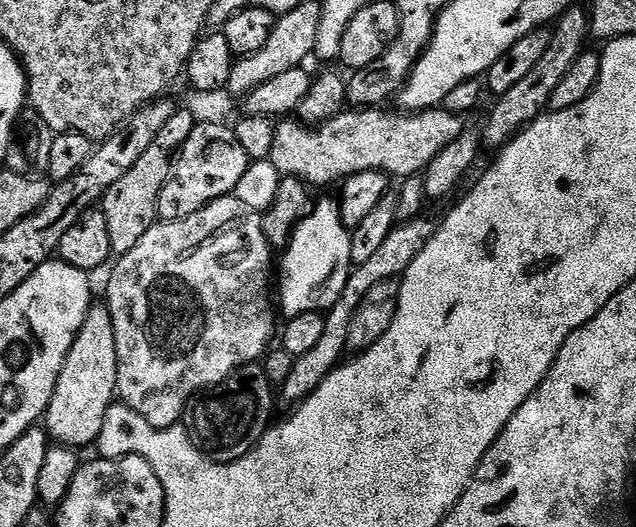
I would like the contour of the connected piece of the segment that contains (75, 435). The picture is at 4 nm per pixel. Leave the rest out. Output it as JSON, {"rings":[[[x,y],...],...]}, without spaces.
{"rings":[[[90,304],[87,319],[83,319],[83,327],[79,335],[75,335],[75,343],[63,363],[63,371],[59,371],[51,403],[45,408],[43,418],[44,428],[56,444],[78,451],[96,442],[99,431],[103,431],[103,419],[107,419],[107,411],[117,397],[115,323],[108,304],[97,304]]]}

